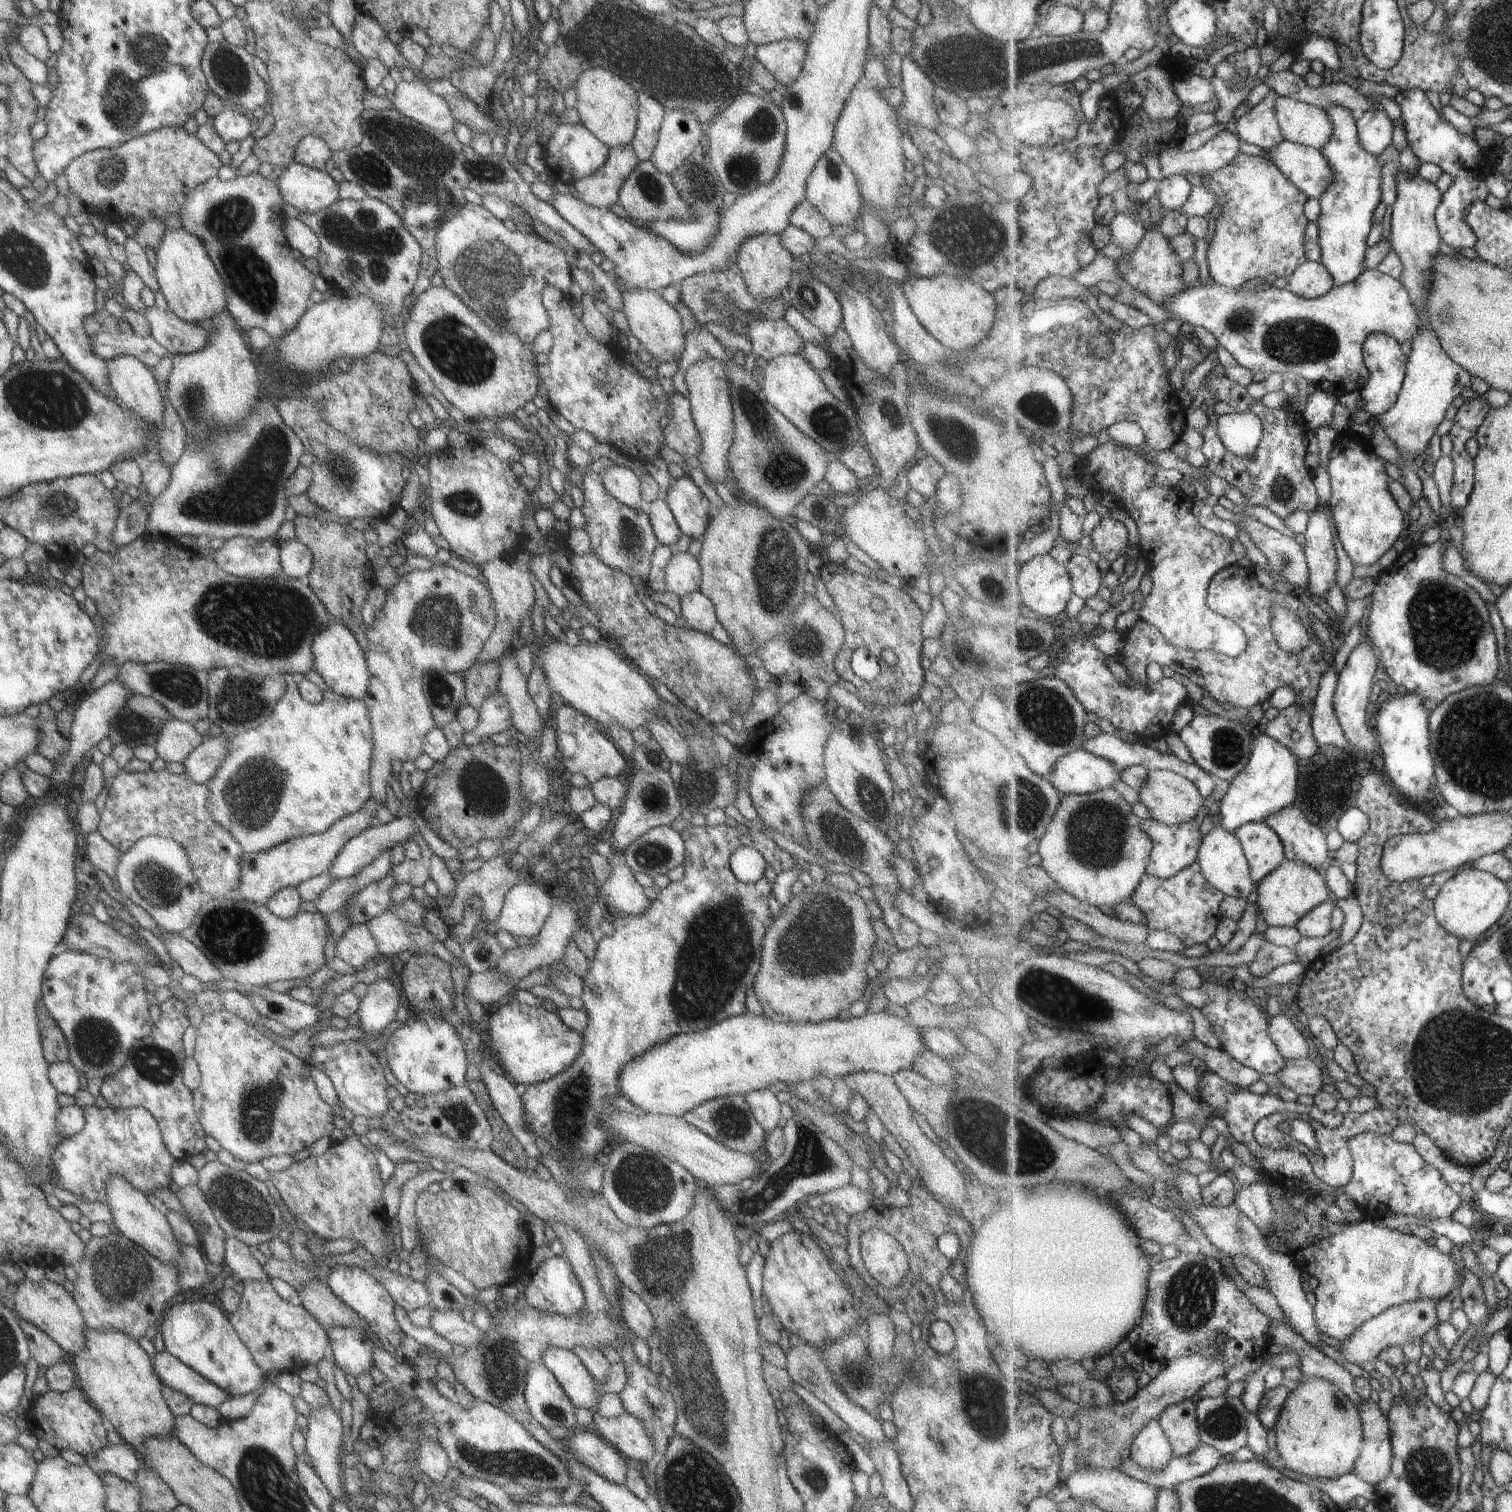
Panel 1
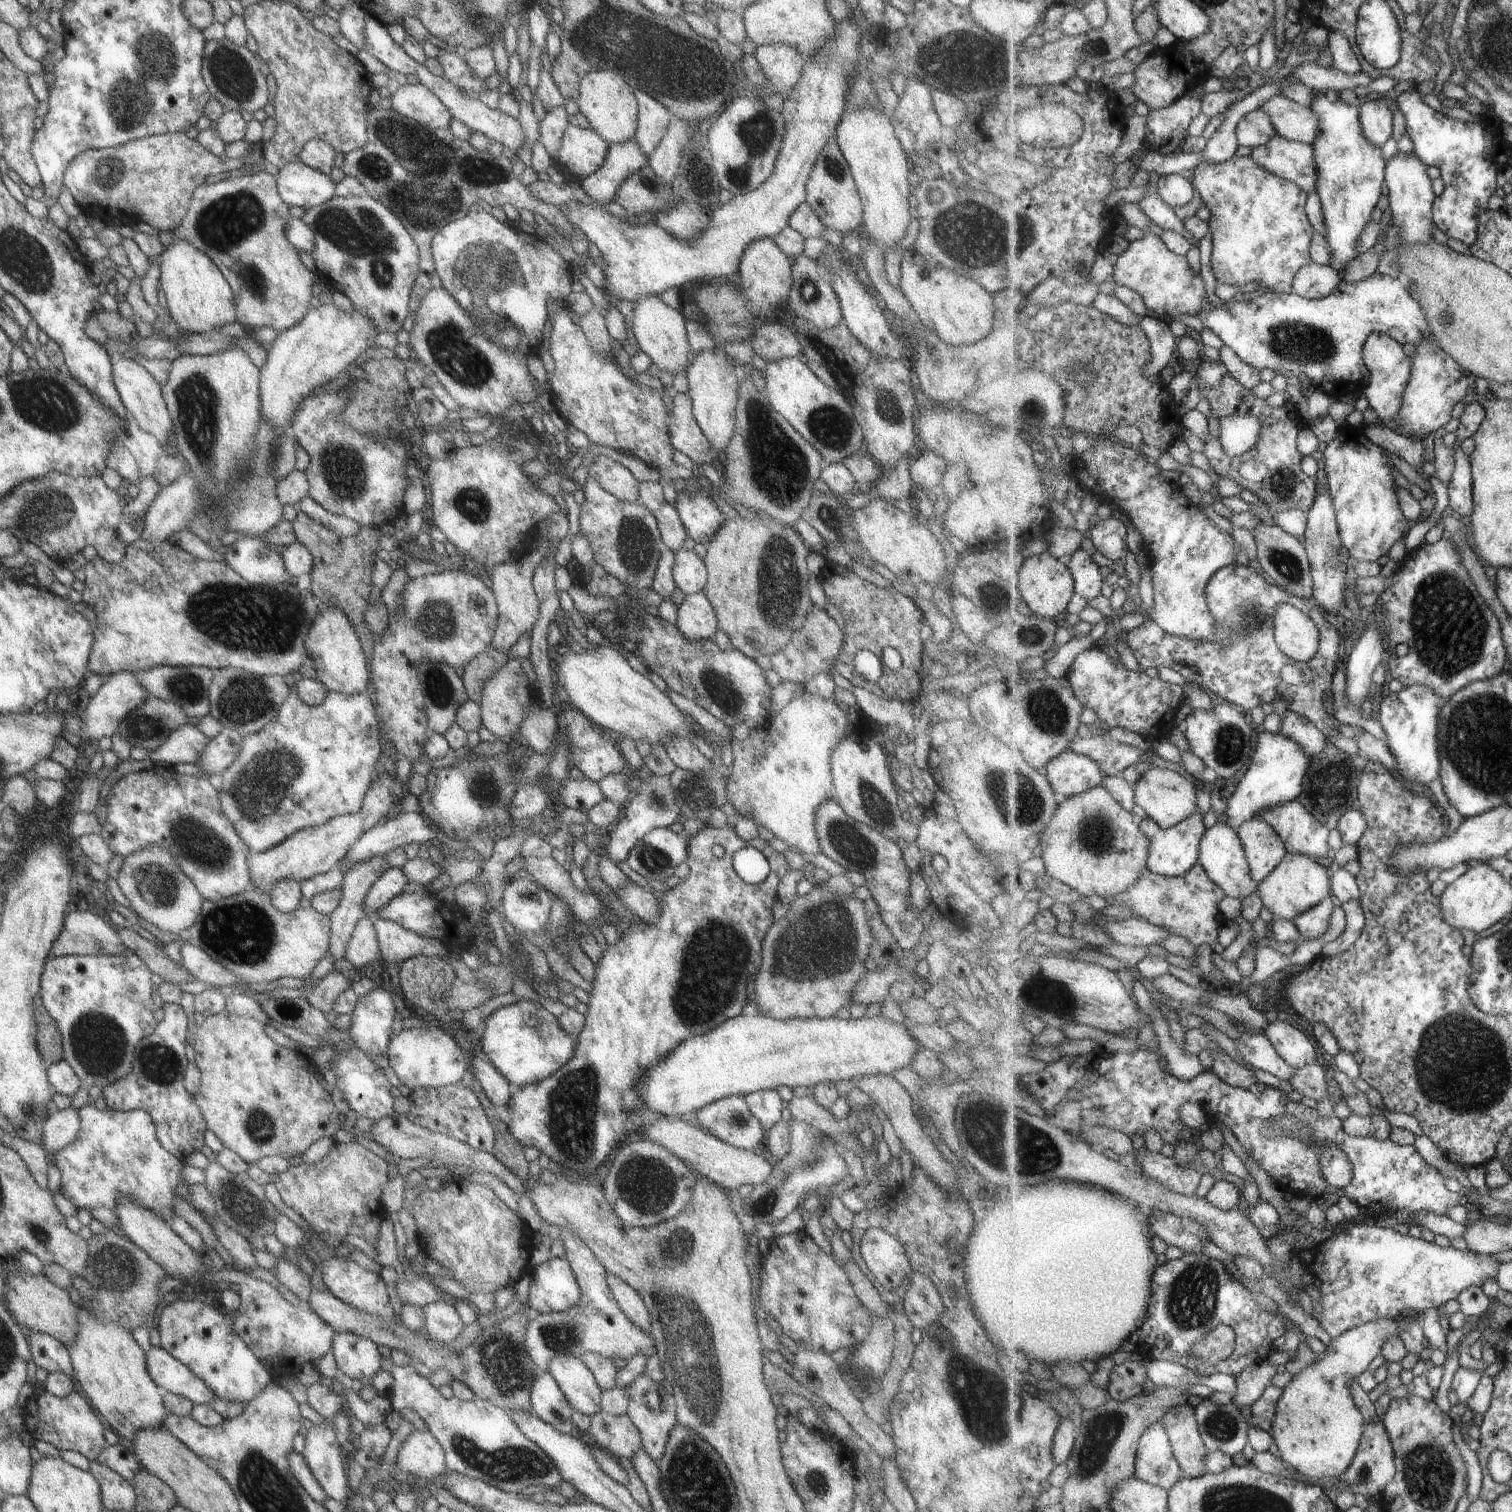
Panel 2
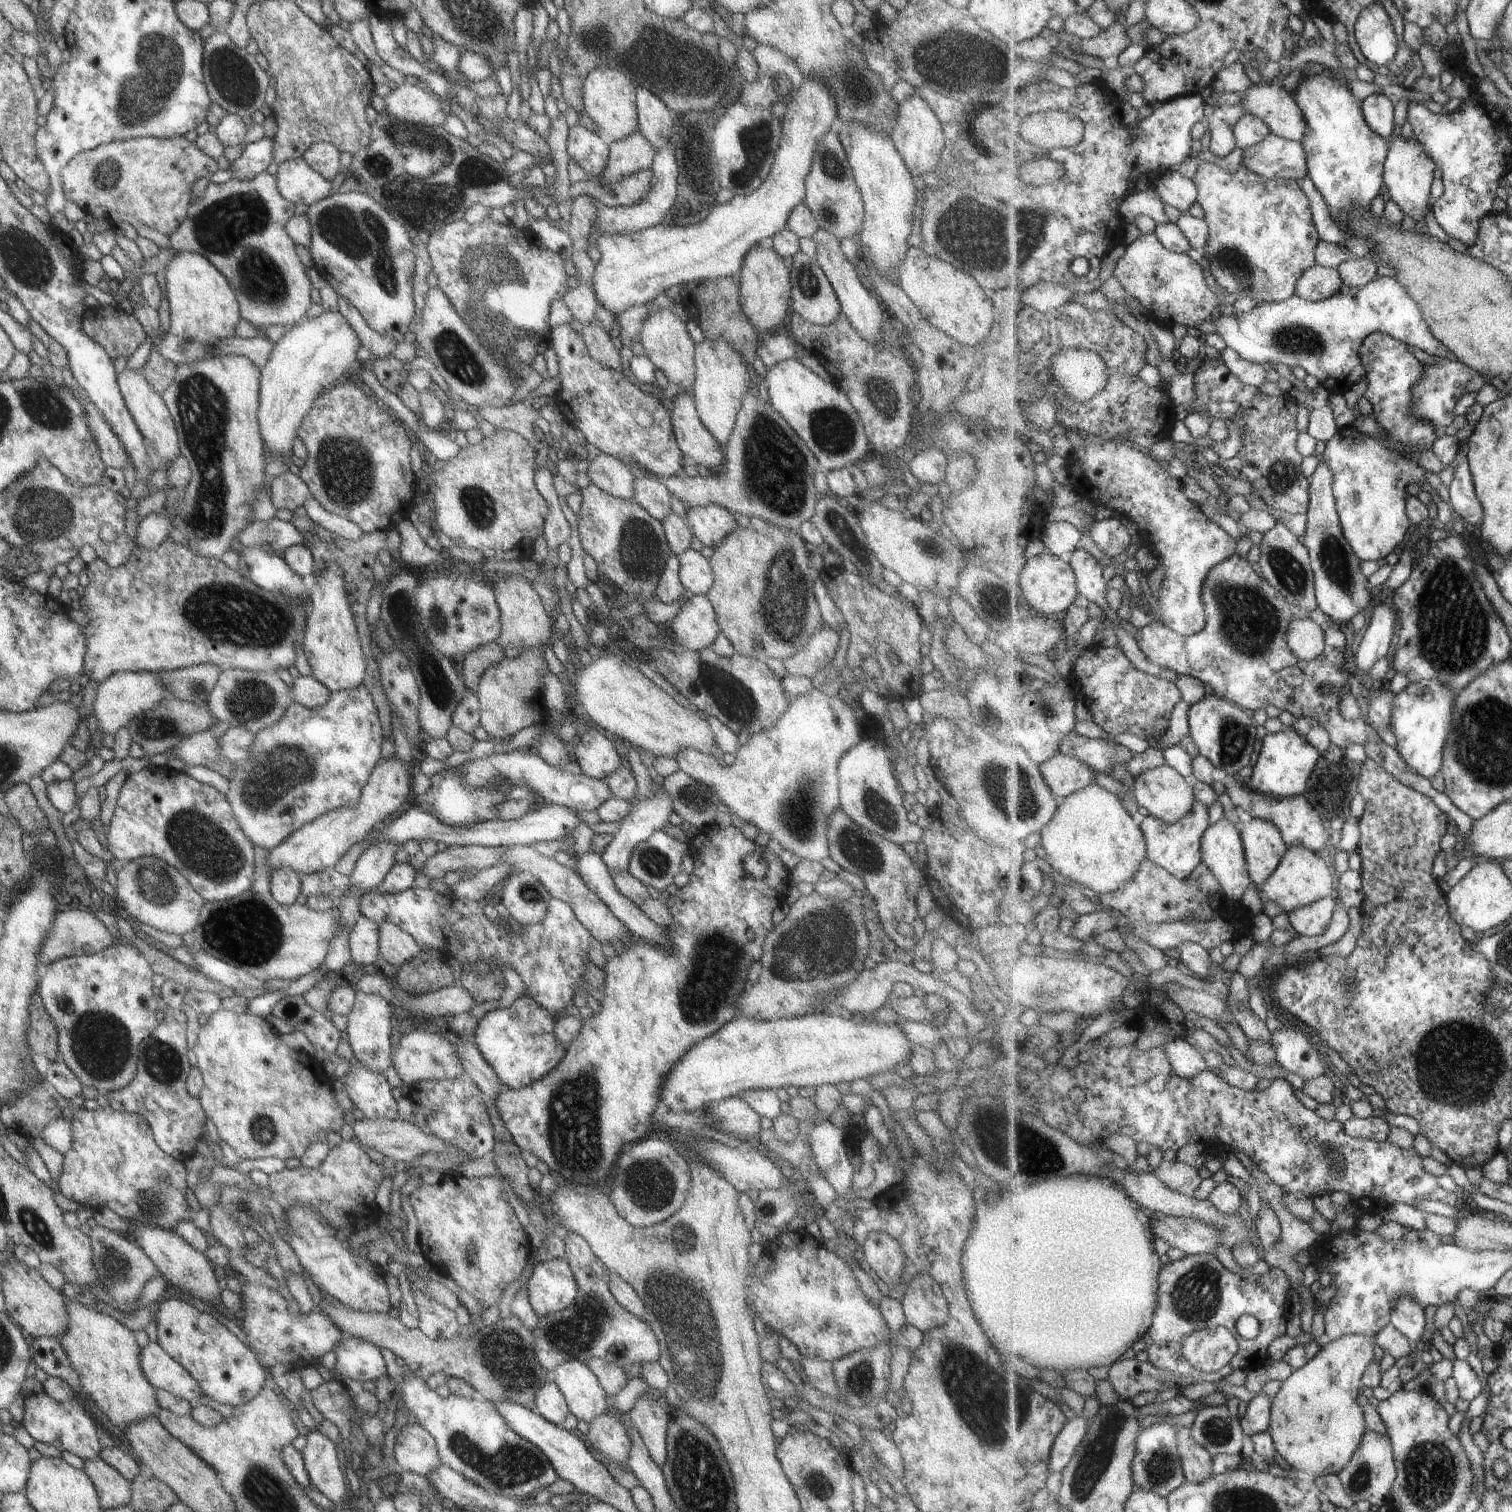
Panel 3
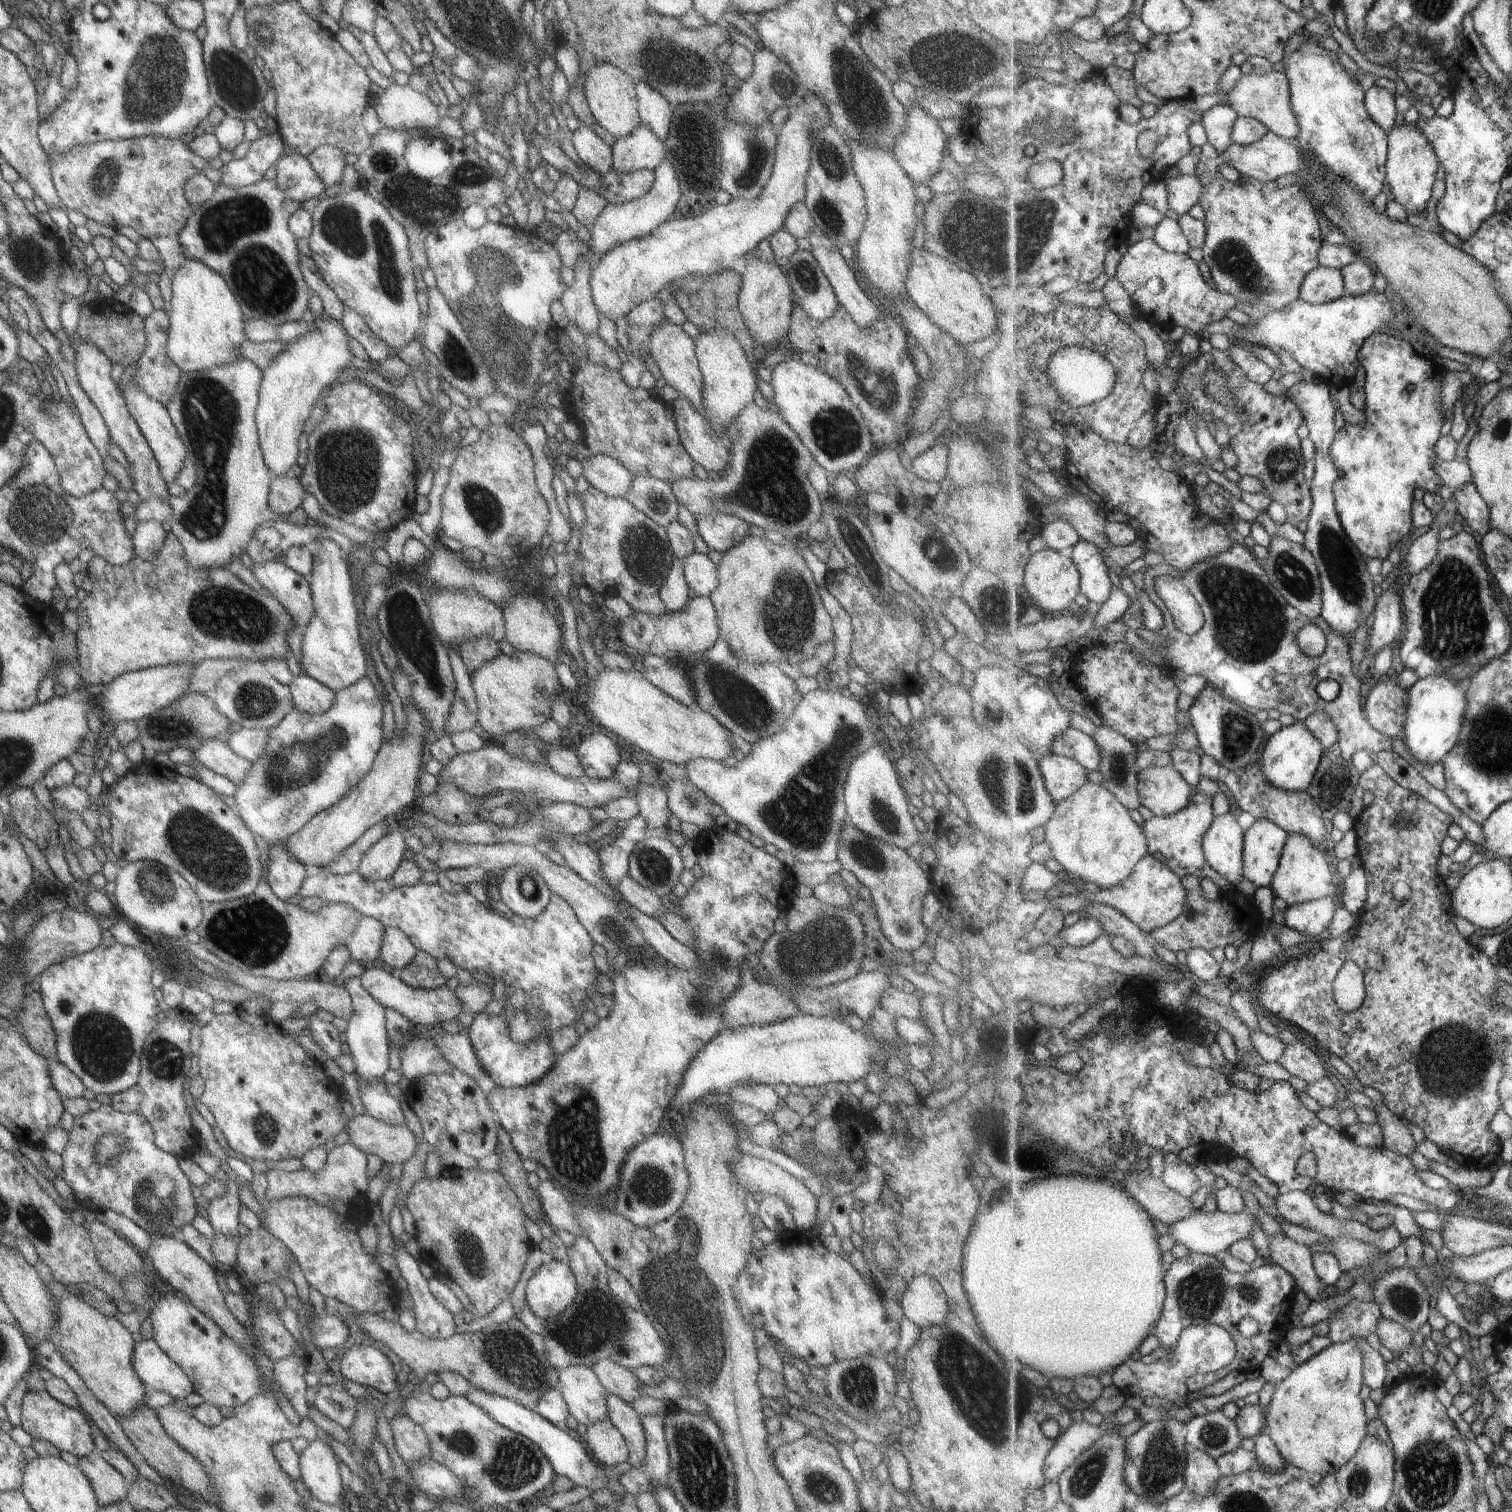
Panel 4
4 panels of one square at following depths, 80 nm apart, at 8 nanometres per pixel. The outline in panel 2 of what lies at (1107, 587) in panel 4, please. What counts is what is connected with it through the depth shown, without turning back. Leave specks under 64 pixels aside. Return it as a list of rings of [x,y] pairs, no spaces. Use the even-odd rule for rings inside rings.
[[[1080,549],[1067,559],[1067,566],[1076,581],[1076,593],[1085,598],[1086,601],[1095,600],[1102,596],[1103,574],[1097,562],[1091,558],[1089,552]]]

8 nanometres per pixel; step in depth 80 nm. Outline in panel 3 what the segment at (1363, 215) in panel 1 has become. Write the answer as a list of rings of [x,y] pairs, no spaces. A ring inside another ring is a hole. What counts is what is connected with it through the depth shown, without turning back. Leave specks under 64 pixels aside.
[[[1323,65],[1317,66],[1294,92],[1295,100],[1307,120],[1307,134],[1302,140],[1303,146],[1309,152],[1309,178],[1313,180],[1317,190],[1323,194],[1331,213],[1331,218],[1340,230],[1349,234],[1353,216],[1359,212],[1370,210],[1371,202],[1383,193],[1385,162],[1390,150],[1387,140],[1377,134],[1369,126],[1364,116],[1362,102],[1351,92],[1349,84],[1341,82],[1331,70],[1325,70]]]

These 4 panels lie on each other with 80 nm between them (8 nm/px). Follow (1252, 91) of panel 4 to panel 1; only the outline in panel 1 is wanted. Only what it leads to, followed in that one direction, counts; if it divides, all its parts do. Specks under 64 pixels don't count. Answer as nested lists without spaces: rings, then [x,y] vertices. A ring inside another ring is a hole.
[[[1280,96],[1275,101],[1275,112],[1287,141],[1301,143],[1320,150],[1329,142],[1334,124],[1324,108],[1313,106],[1289,97]]]

